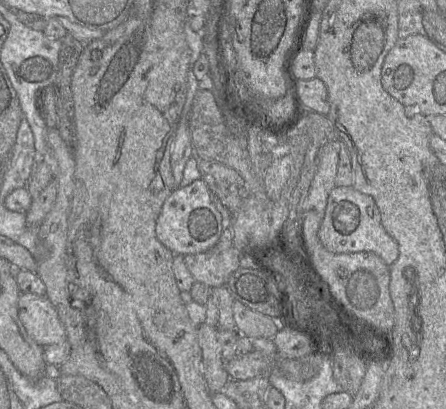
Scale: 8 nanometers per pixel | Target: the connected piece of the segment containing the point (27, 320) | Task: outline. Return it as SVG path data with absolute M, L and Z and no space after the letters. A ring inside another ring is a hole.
M20 293L18 317L27 334L43 348L66 340L57 310L45 295Z

